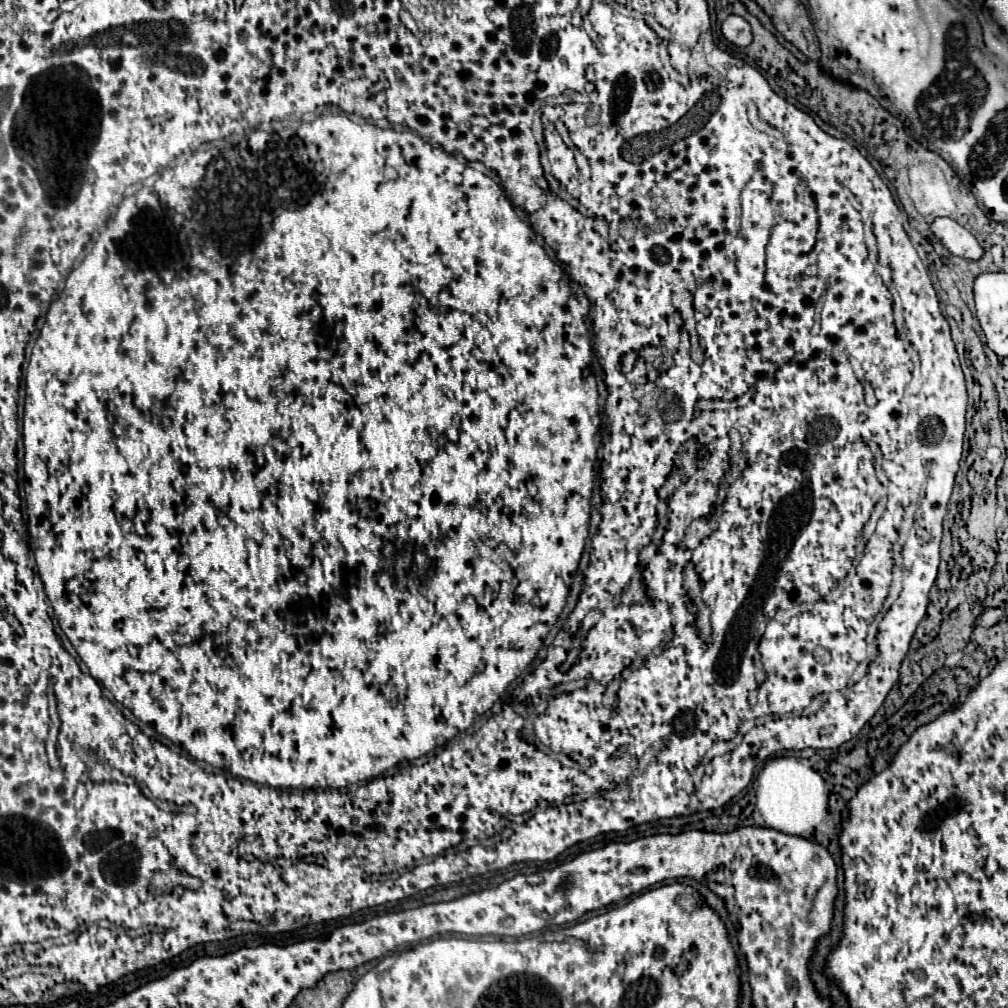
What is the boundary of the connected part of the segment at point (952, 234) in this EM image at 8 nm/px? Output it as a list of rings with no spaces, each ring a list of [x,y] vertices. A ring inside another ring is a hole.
[[[947,217],[935,219],[935,223],[931,225],[931,231],[957,257],[963,257],[967,261],[979,261],[983,257],[983,253],[985,253],[985,249],[975,239],[975,235],[969,233],[959,223],[955,223],[953,219],[947,219]]]

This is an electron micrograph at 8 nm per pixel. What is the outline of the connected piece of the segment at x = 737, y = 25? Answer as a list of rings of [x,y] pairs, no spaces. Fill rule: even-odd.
[[[731,14],[721,25],[722,35],[725,35],[731,43],[747,47],[753,40],[751,26],[742,17]]]

